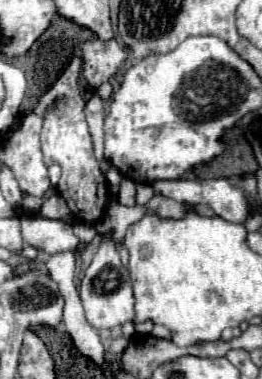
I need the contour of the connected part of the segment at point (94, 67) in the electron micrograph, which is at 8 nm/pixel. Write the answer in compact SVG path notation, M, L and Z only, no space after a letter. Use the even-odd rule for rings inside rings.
M117 40L85 42L83 52L85 52L83 76L93 88L99 88L103 82L107 82L127 58L127 50Z

